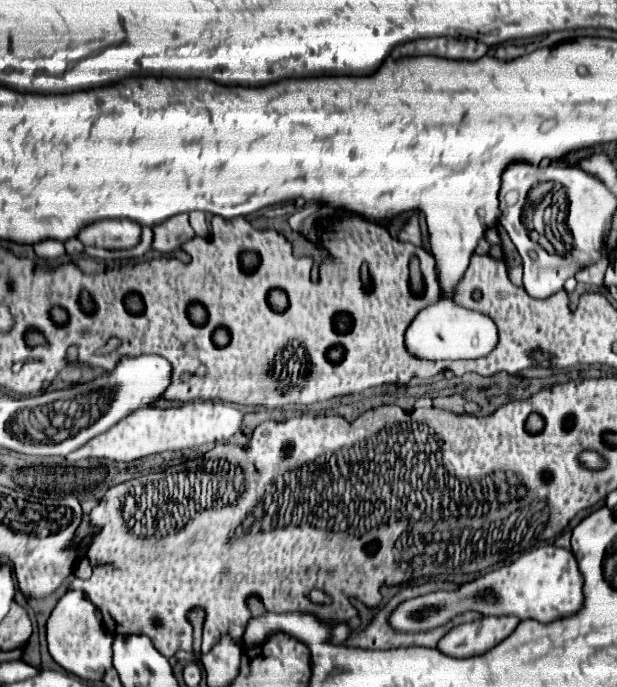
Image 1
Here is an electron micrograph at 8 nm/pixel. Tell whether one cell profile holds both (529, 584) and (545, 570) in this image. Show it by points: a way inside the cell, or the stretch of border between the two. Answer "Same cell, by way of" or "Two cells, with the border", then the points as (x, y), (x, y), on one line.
Same cell, by way of (537, 575)

